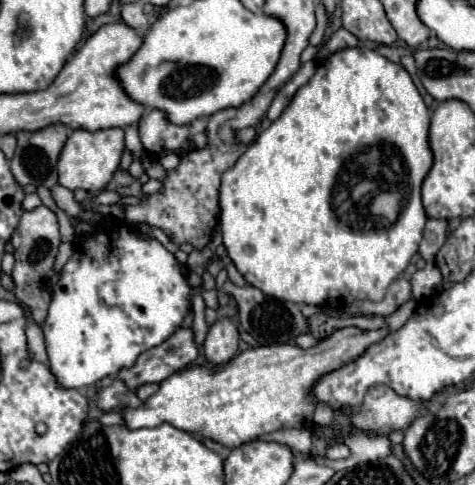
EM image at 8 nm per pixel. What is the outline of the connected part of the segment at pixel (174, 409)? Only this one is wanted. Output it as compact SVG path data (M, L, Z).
M355 326L339 328L307 350L297 344L273 344L247 348L231 362L219 368L195 366L161 382L161 388L145 400L137 410L125 410L125 424L129 428L153 428L163 422L211 440L227 448L241 446L255 440L259 434L277 432L285 428L307 428L313 422L313 402L309 400L315 380L345 362L355 360L371 344L383 340L389 328L361 330Z

